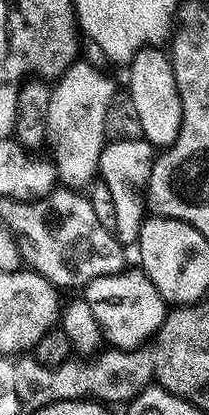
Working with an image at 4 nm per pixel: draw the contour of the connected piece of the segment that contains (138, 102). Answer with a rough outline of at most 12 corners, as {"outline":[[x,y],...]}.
{"outline":[[144,47],[126,67],[143,139],[167,149],[182,125],[172,61]]}

